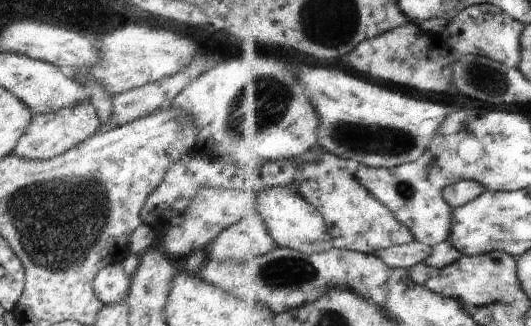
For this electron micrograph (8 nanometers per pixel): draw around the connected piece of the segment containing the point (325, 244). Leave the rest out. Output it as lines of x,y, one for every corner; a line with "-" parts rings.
295,186
275,187
260,192
260,213
270,226
271,234
277,239
279,246
289,247
308,253
329,252
336,246
333,235
327,226
323,211
306,200

